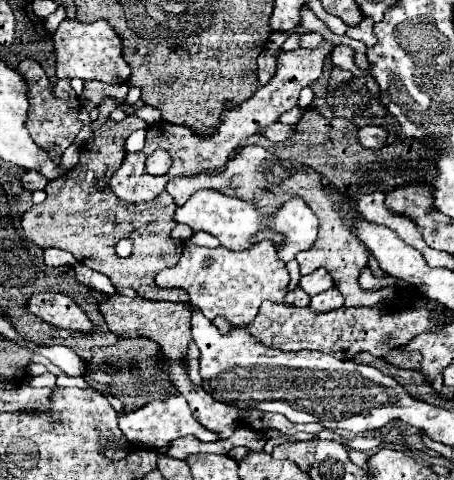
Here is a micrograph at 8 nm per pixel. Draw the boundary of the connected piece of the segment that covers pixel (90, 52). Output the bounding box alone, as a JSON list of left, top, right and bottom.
[53,20,131,84]

